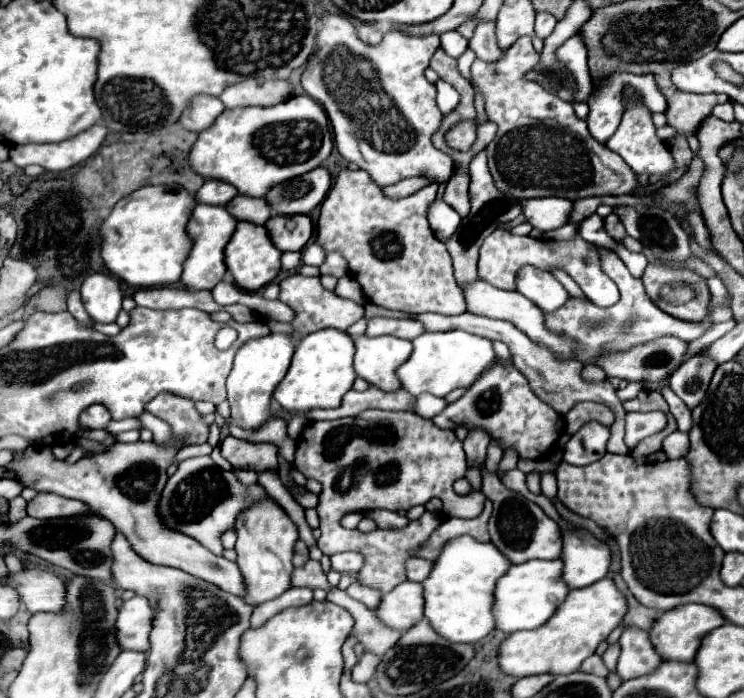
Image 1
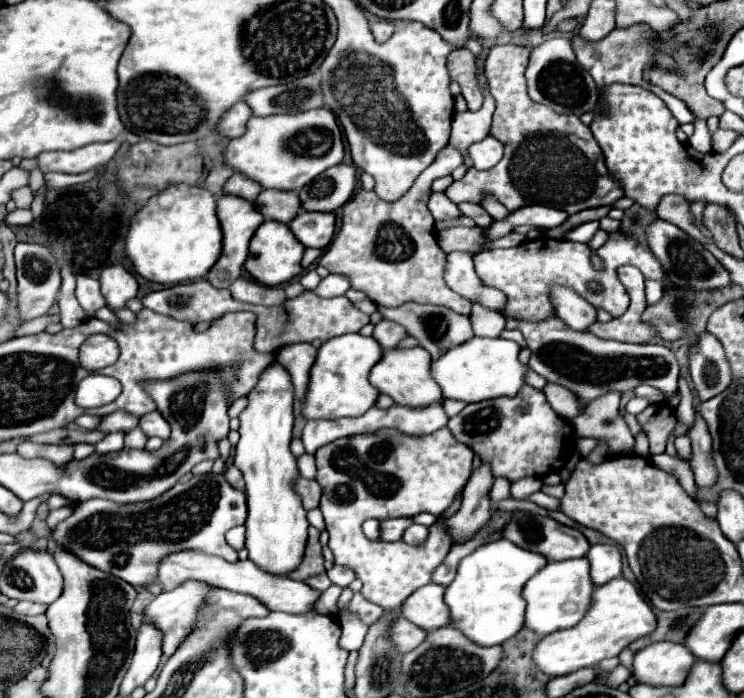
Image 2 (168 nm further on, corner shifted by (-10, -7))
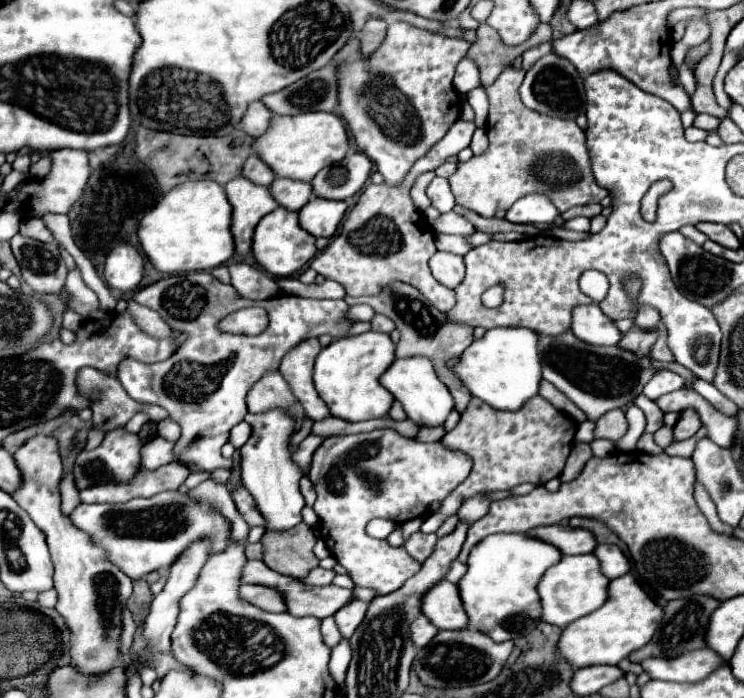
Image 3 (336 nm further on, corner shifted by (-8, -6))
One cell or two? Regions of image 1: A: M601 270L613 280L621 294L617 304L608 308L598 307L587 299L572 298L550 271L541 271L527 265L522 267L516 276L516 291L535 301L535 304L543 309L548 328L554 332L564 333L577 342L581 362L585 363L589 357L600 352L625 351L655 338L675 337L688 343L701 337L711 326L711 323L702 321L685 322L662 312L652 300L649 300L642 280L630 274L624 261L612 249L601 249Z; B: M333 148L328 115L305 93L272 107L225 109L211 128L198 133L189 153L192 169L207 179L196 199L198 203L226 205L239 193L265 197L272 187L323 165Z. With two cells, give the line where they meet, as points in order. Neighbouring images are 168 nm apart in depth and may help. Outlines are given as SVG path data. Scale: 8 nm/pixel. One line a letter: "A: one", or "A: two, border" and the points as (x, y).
A: two, border (571, 297), (558, 309), (545, 313)
B: two, border (207, 179), (214, 178), (229, 181), (238, 193)

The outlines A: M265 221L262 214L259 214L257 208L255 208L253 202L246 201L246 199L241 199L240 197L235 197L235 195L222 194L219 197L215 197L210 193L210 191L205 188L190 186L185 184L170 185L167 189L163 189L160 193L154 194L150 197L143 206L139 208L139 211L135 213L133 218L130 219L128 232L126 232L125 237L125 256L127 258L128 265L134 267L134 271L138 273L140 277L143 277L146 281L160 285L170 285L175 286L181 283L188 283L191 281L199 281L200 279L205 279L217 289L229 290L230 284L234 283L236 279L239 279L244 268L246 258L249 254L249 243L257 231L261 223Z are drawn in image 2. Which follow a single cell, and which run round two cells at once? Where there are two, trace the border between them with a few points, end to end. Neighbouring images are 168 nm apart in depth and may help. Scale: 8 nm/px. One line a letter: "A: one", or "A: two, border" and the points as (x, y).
A: two, border (217, 197), (215, 214), (221, 233), (220, 251), (205, 277)

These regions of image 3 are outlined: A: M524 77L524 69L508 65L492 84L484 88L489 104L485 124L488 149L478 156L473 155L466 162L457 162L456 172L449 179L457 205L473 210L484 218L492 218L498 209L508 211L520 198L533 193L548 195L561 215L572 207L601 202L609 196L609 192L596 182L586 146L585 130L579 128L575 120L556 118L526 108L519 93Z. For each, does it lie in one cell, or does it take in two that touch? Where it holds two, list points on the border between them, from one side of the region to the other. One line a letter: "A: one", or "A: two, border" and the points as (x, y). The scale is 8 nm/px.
A: one

